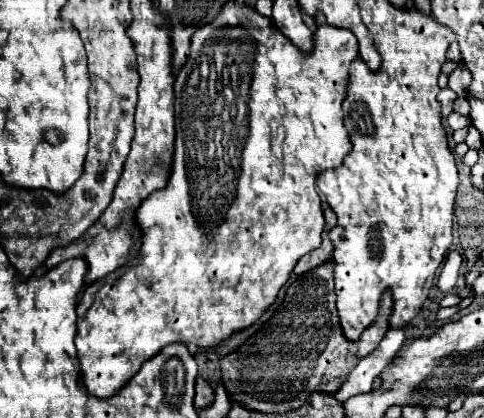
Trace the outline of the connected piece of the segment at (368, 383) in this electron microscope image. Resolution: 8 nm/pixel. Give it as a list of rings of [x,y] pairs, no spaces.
[[[388,330],[386,336],[382,338],[382,342],[378,344],[378,348],[370,356],[362,358],[358,362],[354,372],[342,384],[342,390],[336,394],[336,400],[346,402],[350,396],[370,392],[376,376],[390,364],[390,360],[394,358],[396,350],[402,344],[404,344],[404,332],[402,330]]]

